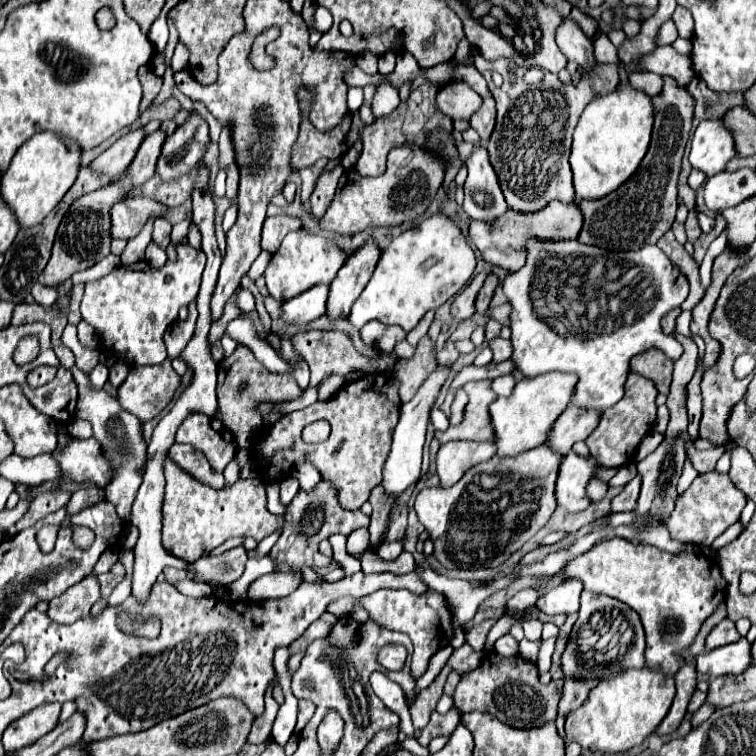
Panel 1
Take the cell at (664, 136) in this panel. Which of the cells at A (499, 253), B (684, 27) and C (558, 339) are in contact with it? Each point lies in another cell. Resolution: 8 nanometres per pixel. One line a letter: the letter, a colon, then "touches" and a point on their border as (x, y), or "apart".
A: touches (583, 218)
B: apart
C: touches (590, 244)

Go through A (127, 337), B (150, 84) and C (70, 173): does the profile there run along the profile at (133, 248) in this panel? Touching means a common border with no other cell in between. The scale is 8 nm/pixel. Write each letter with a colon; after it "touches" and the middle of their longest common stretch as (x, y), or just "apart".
A: touches (133, 262)
B: apart
C: apart

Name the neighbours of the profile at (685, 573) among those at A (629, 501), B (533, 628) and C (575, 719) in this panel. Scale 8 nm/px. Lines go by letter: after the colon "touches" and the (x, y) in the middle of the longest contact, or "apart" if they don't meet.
A: apart
B: apart
C: touches (659, 671)

